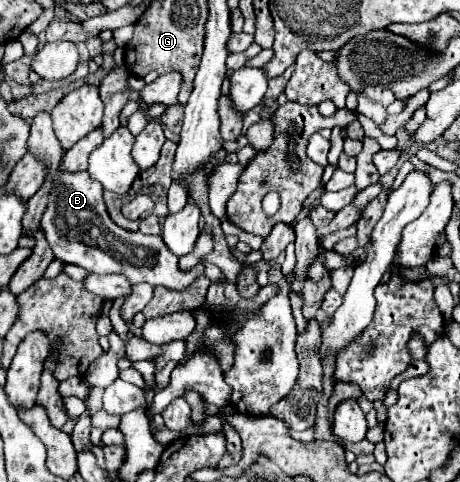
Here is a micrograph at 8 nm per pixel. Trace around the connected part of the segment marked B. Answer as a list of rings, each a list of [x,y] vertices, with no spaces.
[[[42,112],[34,118],[32,128],[30,128],[30,138],[28,138],[28,152],[34,154],[38,160],[42,160],[46,164],[46,180],[52,180],[54,186],[48,194],[48,204],[46,210],[40,218],[40,228],[54,252],[56,258],[60,258],[66,264],[76,264],[80,268],[84,268],[86,272],[94,272],[94,274],[122,274],[126,276],[132,284],[140,284],[140,282],[148,282],[152,286],[164,286],[168,290],[186,290],[196,278],[200,278],[204,274],[204,264],[196,264],[192,270],[182,272],[178,268],[178,258],[172,256],[172,252],[168,252],[168,248],[164,248],[164,242],[160,240],[160,236],[146,236],[142,232],[128,232],[120,226],[116,226],[106,208],[104,208],[104,200],[102,200],[102,184],[92,180],[88,176],[88,172],[64,172],[60,170],[62,164],[62,156],[64,156],[64,148],[60,146],[60,142],[56,140],[54,132],[52,132],[52,120],[50,114]]]

